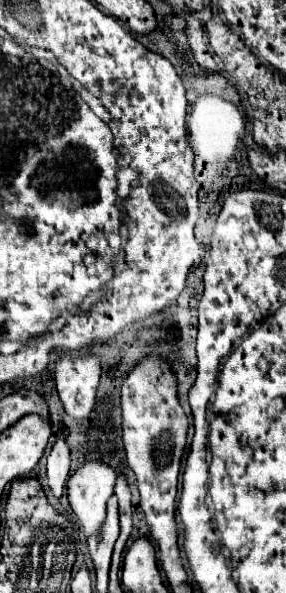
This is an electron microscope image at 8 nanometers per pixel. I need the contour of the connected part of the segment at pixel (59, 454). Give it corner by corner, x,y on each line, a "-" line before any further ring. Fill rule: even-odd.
59,440
53,444
47,456
47,486
55,500
59,500
63,494
63,486
69,478
69,470
71,470
69,446
63,440

